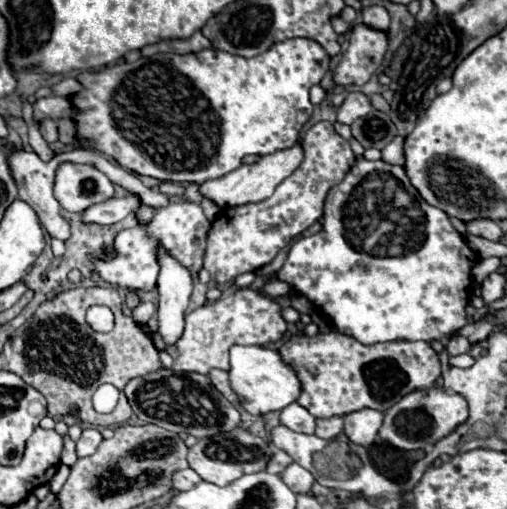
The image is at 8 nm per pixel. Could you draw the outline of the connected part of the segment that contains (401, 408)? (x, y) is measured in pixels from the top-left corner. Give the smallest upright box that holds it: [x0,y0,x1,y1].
[379,388,469,450]

